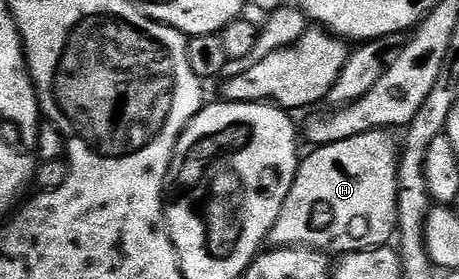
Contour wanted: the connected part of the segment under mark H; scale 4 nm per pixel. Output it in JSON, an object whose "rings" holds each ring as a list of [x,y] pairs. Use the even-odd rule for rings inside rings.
{"rings":[[[373,129],[364,135],[352,135],[352,139],[340,139],[340,143],[328,143],[319,145],[313,151],[301,158],[298,174],[294,177],[292,187],[288,191],[288,199],[284,199],[284,207],[280,207],[280,215],[272,227],[268,241],[275,249],[285,249],[287,247],[305,247],[317,249],[320,253],[327,255],[345,255],[348,253],[359,253],[365,249],[380,249],[391,244],[398,228],[398,159],[400,156],[399,142],[394,142],[395,134],[390,131]]]}

